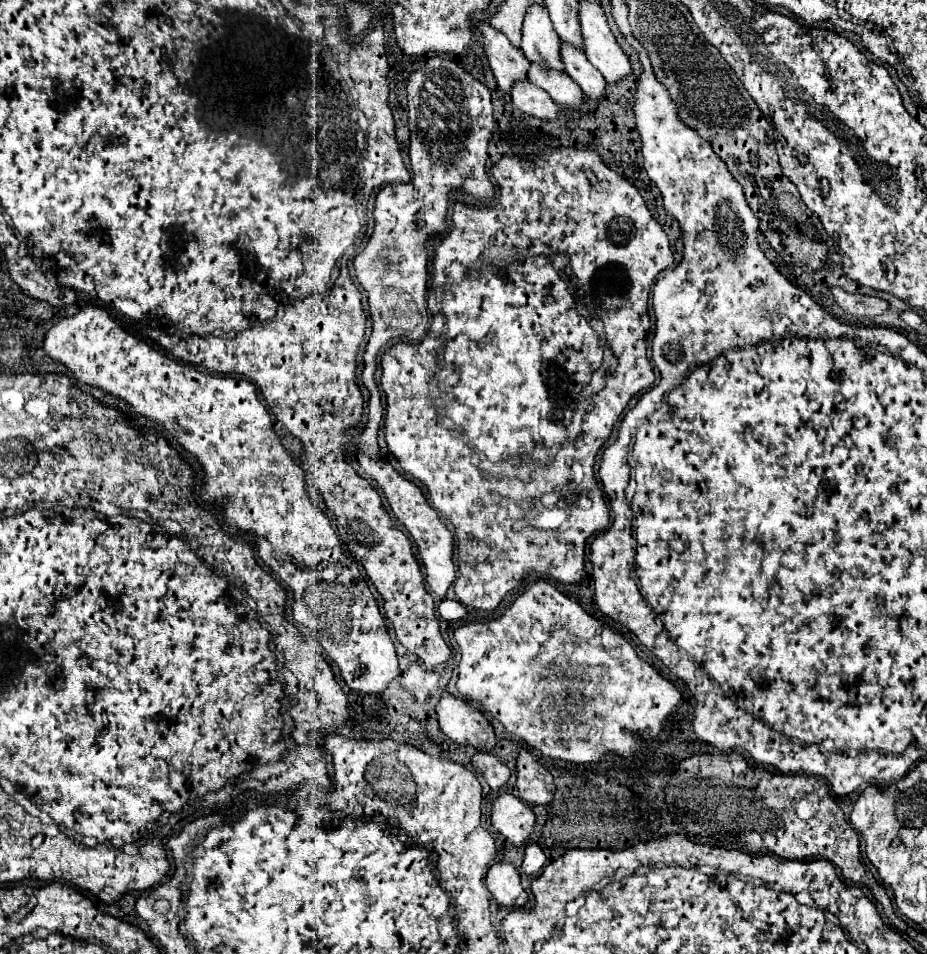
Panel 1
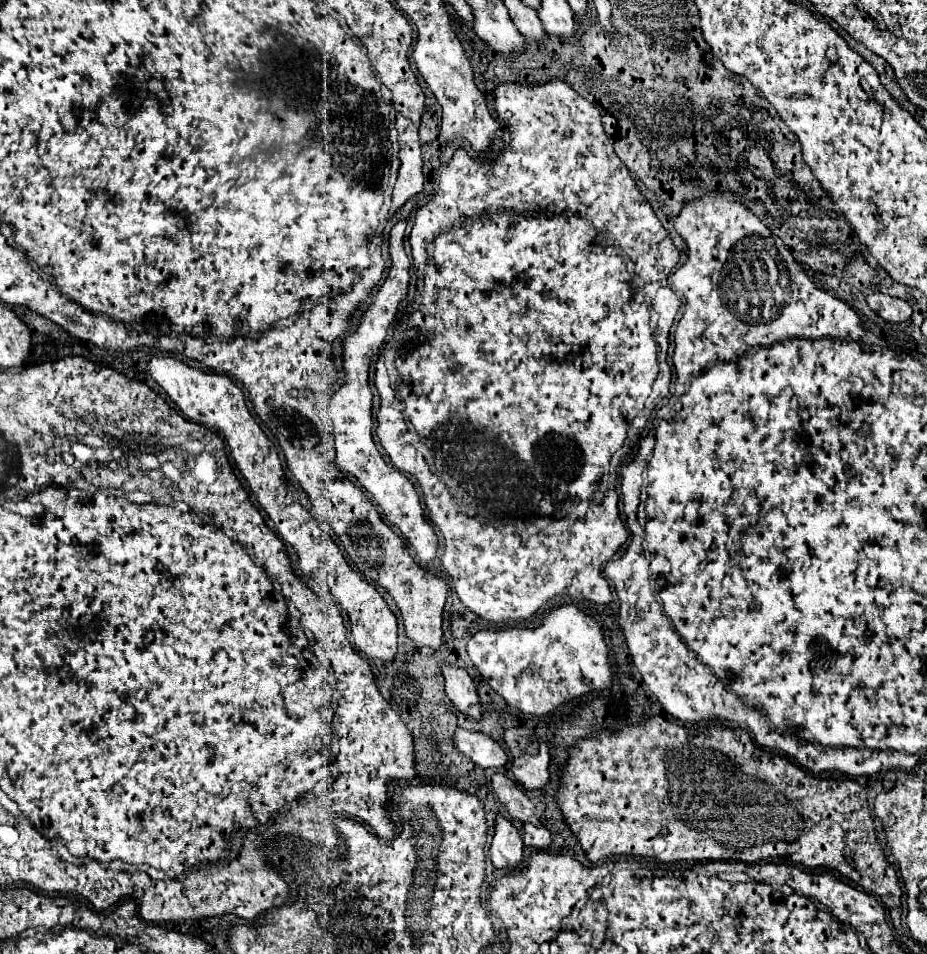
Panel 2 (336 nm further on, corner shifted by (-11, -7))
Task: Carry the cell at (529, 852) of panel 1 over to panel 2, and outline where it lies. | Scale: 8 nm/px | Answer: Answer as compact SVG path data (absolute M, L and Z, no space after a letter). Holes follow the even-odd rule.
M523 823L523 841L525 841L525 845L545 849L551 843L551 835L543 825L537 827L531 823Z

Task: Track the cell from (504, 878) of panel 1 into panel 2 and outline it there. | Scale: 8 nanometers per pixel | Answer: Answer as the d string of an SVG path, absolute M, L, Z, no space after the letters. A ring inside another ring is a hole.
M503 815L495 817L495 827L493 827L493 841L491 841L491 861L493 867L515 871L523 865L523 837L519 829Z

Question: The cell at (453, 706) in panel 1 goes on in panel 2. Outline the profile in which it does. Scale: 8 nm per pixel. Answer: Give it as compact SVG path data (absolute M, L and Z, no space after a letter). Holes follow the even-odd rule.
M443 663L441 673L445 677L445 693L453 701L453 705L469 717L477 719L481 715L481 703L471 675L451 663Z

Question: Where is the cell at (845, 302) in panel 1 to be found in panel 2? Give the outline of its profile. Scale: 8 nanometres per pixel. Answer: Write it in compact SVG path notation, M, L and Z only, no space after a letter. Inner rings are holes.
M873 293L867 297L869 307L889 323L901 323L911 317L911 307L907 301L883 293Z

